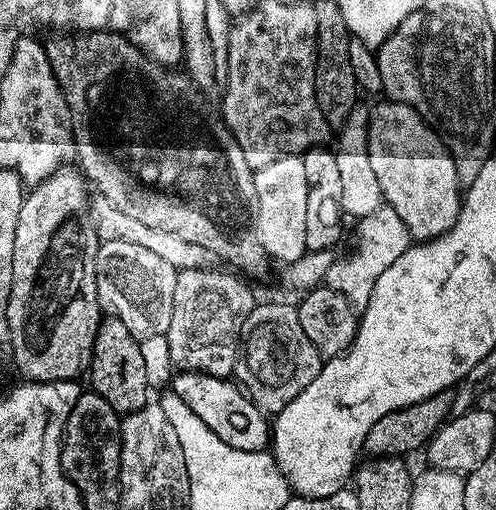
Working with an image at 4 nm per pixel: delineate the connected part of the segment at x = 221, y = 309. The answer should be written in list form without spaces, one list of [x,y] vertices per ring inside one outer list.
[[[209,266],[178,271],[172,325],[164,342],[178,371],[199,371],[221,379],[233,376],[240,354],[242,322],[256,305],[256,298],[226,271],[209,271]]]

